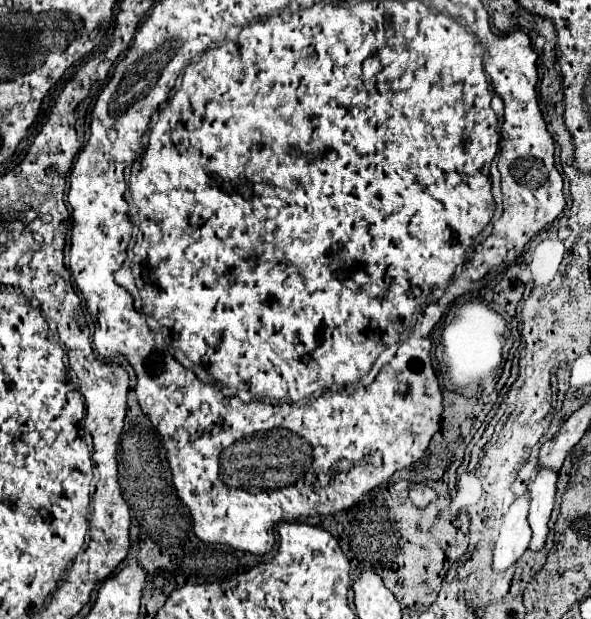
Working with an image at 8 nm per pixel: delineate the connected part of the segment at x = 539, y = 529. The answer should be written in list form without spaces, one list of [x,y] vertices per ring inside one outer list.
[[[551,469],[539,471],[533,483],[529,483],[529,527],[531,527],[531,551],[539,551],[545,545],[547,539],[547,523],[555,505],[555,483],[557,483],[557,473]]]

